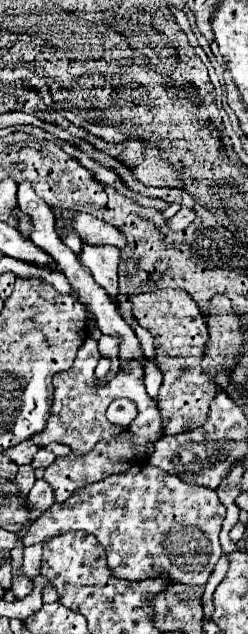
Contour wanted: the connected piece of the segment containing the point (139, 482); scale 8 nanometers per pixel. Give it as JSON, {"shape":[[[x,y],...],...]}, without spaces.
{"shape":[[[141,464],[141,466],[129,468],[123,474],[113,474],[101,482],[95,482],[95,484],[89,484],[87,488],[77,490],[63,504],[55,502],[47,512],[43,512],[37,518],[35,524],[29,526],[27,534],[23,536],[23,544],[31,546],[37,542],[47,542],[59,532],[83,530],[93,534],[99,540],[99,544],[105,548],[109,568],[117,578],[145,580],[145,578],[157,576],[159,572],[167,572],[167,576],[173,582],[181,582],[189,586],[205,586],[217,560],[223,554],[221,542],[219,542],[219,530],[221,530],[223,518],[225,518],[225,506],[221,504],[215,490],[187,484],[177,476],[167,474],[161,468]]]}

